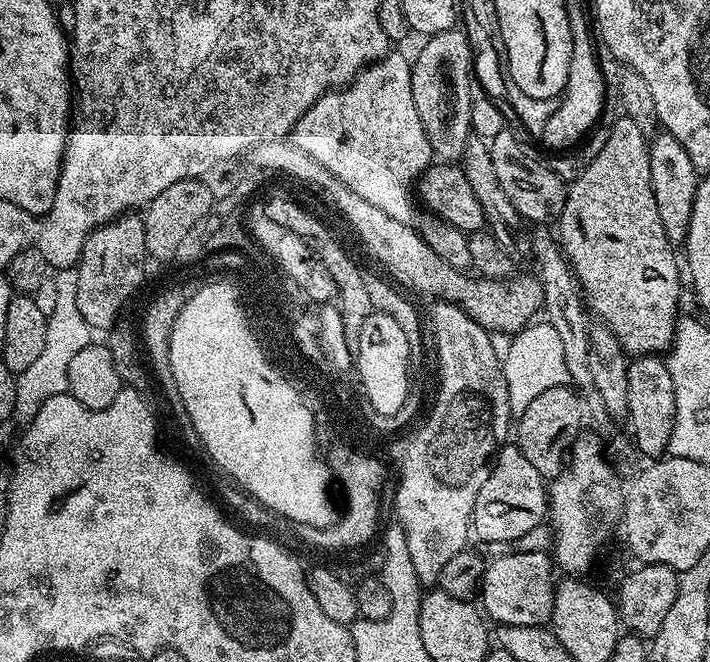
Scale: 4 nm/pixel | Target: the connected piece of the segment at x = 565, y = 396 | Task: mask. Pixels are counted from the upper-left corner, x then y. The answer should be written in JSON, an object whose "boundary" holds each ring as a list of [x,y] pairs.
{"boundary":[[[568,384],[554,386],[530,402],[525,412],[515,421],[515,443],[542,477],[554,478],[559,474],[577,436],[581,435],[580,423],[584,420],[584,408],[576,395],[577,389]]]}

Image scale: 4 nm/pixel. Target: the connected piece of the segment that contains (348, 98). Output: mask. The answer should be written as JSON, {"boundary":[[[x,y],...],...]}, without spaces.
{"boundary":[[[396,50],[389,51],[388,55],[361,70],[350,84],[325,92],[292,128],[290,139],[294,146],[298,146],[298,150],[306,150],[306,154],[310,154],[314,162],[322,162],[322,166],[326,166],[326,170],[330,170],[330,174],[338,178],[338,182],[354,190],[358,198],[370,202],[370,206],[378,206],[378,210],[384,210],[386,214],[390,214],[390,218],[398,222],[418,226],[420,235],[428,243],[430,250],[434,250],[434,254],[442,258],[442,262],[461,270],[472,268],[468,236],[453,224],[431,214],[425,215],[414,199],[414,189],[420,175],[433,163],[434,153],[426,138],[426,130],[422,130],[422,118],[418,118],[418,110],[414,106],[409,57],[404,57]]]}

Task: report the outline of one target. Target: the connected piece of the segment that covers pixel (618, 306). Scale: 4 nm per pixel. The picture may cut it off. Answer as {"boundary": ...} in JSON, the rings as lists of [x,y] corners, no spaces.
{"boundary":[[[621,115],[619,119],[614,122],[611,121],[610,138],[606,138],[606,146],[602,146],[598,158],[594,158],[594,162],[590,162],[590,166],[586,166],[586,170],[582,170],[582,174],[577,180],[573,180],[567,185],[568,197],[558,221],[558,227],[560,227],[558,243],[572,267],[591,315],[593,317],[596,315],[608,327],[605,329],[620,343],[625,353],[660,354],[672,347],[672,340],[675,338],[678,319],[676,307],[680,304],[680,276],[682,280],[682,272],[681,269],[680,272],[676,269],[676,256],[672,253],[675,252],[674,245],[666,238],[666,230],[662,230],[662,217],[658,215],[658,206],[654,202],[654,190],[650,186],[649,137],[638,126],[638,122],[634,122],[629,116]]]}

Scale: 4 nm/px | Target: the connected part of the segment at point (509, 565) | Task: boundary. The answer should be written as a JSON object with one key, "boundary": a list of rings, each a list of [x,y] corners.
{"boundary":[[[547,551],[513,552],[507,554],[506,557],[493,559],[485,567],[478,593],[479,603],[487,619],[496,624],[509,624],[510,626],[547,625],[552,619],[554,606],[552,572],[554,573],[554,560]]]}

